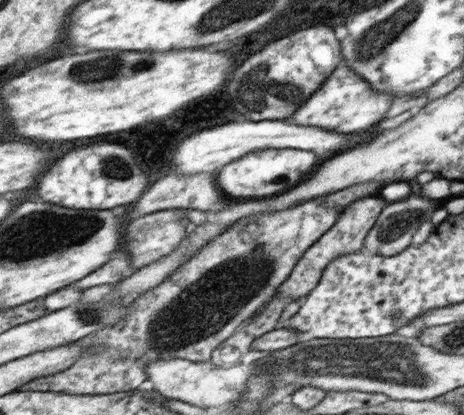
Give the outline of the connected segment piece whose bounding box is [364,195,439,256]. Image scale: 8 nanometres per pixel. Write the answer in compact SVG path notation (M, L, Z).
M407 195L404 199L387 202L384 210L380 212L379 218L373 223L369 234L365 236L364 244L367 252L376 253L381 256L395 256L401 251L407 250L411 244L411 234L421 222L429 221L431 214L439 208L437 199L421 198L421 195Z

